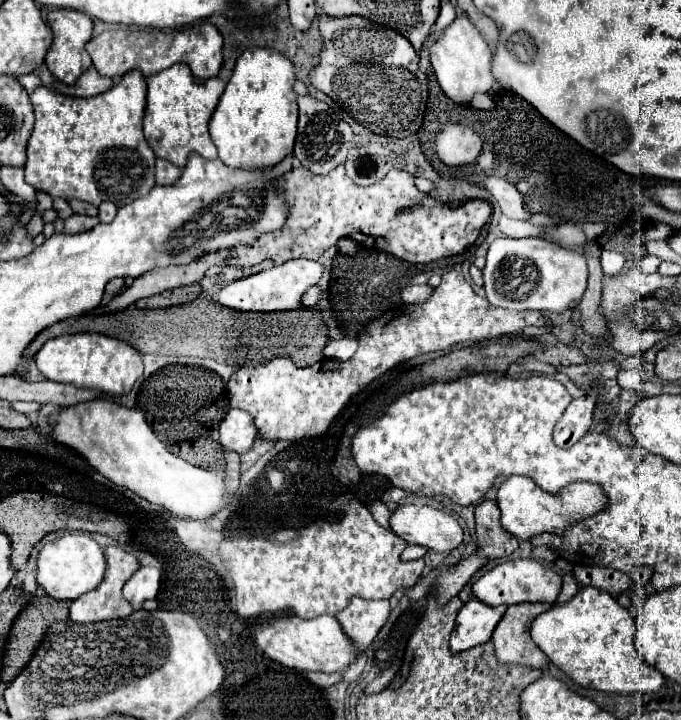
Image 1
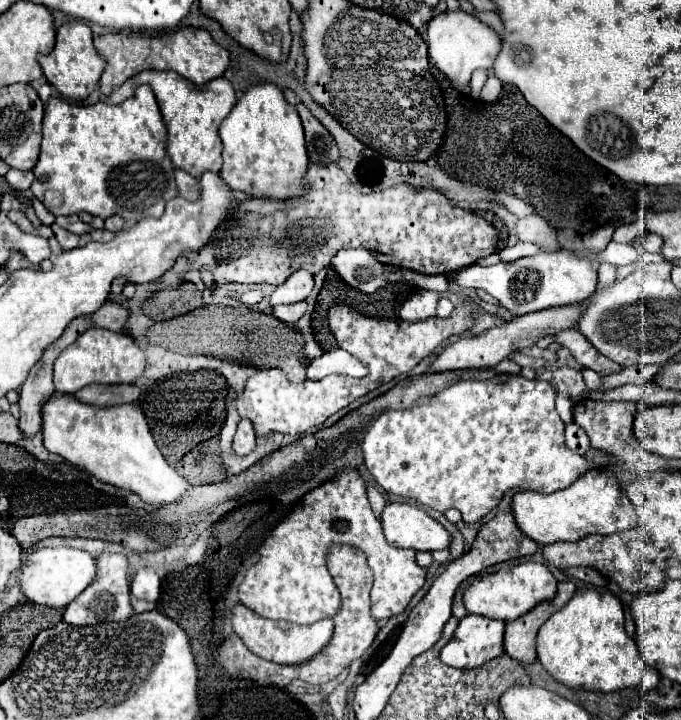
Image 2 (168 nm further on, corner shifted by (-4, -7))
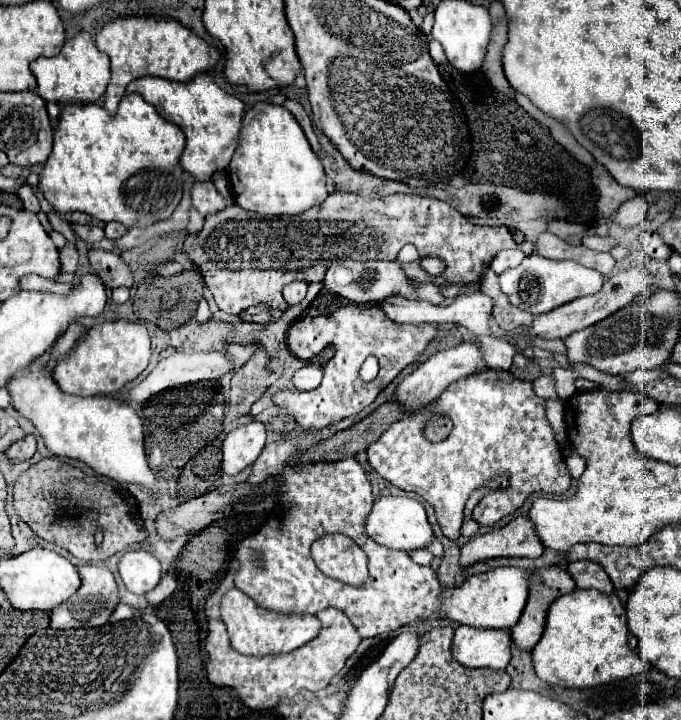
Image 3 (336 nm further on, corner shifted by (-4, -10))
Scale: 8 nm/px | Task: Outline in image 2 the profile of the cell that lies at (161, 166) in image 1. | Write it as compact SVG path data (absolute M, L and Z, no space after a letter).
M176 170L176 186L178 186L178 194L182 198L186 198L186 200L198 200L200 198L198 180L192 178L188 172Z

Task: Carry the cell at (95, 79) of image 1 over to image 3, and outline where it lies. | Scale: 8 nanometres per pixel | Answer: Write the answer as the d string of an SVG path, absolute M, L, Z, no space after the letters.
M204 73L188 83L168 81L162 77L140 77L126 87L126 93L140 93L170 123L178 125L186 135L186 147L180 165L198 181L208 181L216 171L224 171L238 145L238 131L244 115L244 103L220 89L214 79Z

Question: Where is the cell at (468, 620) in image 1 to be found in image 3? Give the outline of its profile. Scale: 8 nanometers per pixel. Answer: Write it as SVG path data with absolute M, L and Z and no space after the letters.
M458 625L452 641L452 657L468 669L504 669L510 661L508 629L476 629Z

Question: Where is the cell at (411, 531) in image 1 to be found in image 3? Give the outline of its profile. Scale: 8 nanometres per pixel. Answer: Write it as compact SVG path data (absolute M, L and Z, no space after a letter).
M380 497L378 501L374 501L372 513L368 515L368 521L366 521L366 533L376 543L398 551L424 549L434 541L434 533L428 523L424 505L412 497Z

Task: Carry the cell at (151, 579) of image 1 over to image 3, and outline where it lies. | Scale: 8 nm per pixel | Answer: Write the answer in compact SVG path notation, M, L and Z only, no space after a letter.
M144 549L128 551L122 557L118 571L120 571L124 585L132 593L138 593L138 595L146 595L148 591L152 591L162 577L160 561Z

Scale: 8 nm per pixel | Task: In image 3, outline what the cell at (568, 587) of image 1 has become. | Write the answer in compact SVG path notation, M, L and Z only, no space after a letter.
M550 567L550 569L534 571L524 613L520 621L510 629L512 641L516 643L516 647L520 647L520 651L530 651L540 641L550 603L554 603L558 597L574 589L576 583L574 579L570 579L570 575L564 569Z

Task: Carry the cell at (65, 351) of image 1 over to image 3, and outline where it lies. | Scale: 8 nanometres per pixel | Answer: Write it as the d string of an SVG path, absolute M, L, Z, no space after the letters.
M106 321L88 329L88 333L76 343L68 359L56 365L54 381L62 391L72 395L112 395L126 383L136 379L150 361L150 337L144 323L130 321Z

